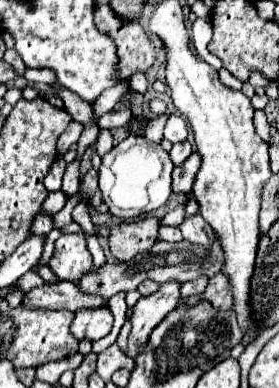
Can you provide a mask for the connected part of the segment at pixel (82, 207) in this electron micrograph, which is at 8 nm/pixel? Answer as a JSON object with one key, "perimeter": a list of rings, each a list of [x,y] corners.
{"perimeter":[[[80,201],[72,211],[72,221],[80,223],[84,233],[94,233],[94,223],[90,219],[90,201]]]}

